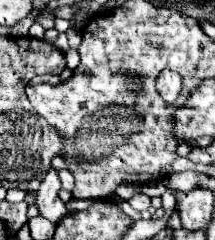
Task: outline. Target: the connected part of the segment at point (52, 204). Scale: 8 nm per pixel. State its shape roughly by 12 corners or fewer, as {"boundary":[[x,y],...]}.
{"boundary":[[49,171],[35,199],[39,215],[59,223],[67,215],[57,197],[61,181]]}

